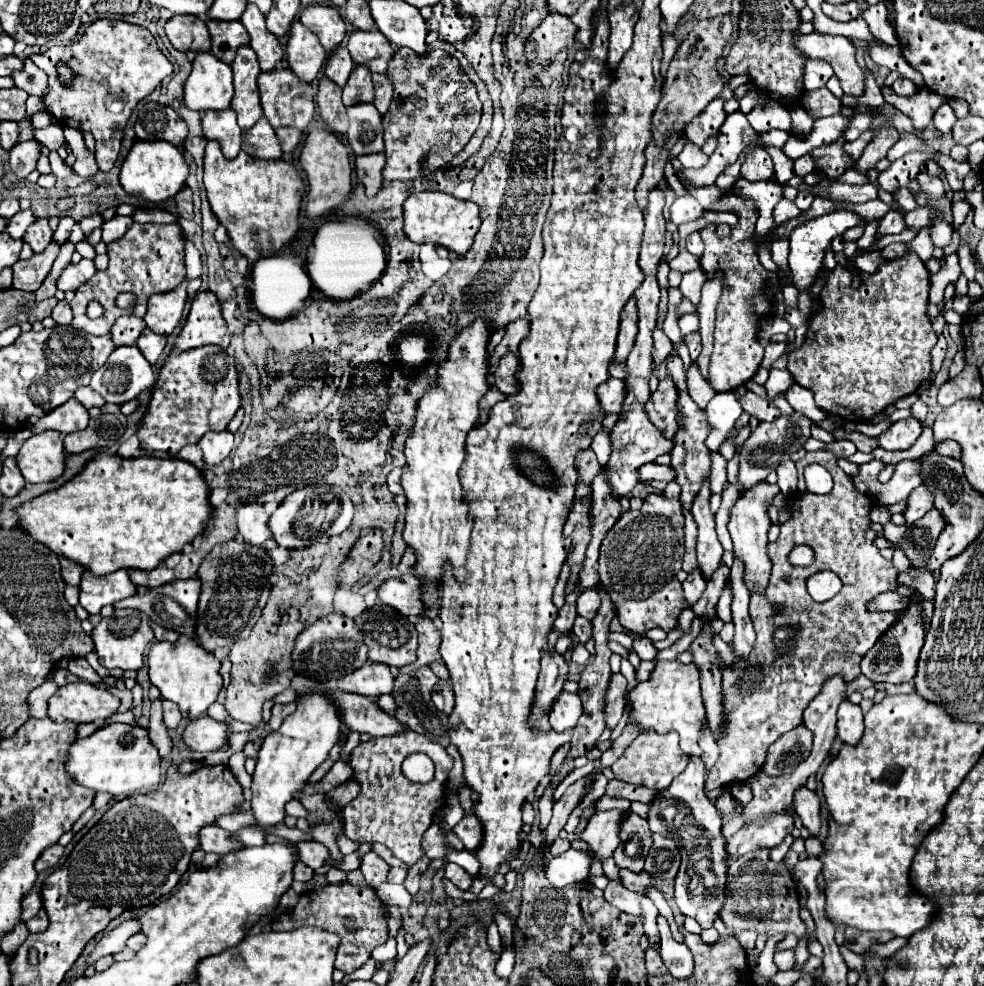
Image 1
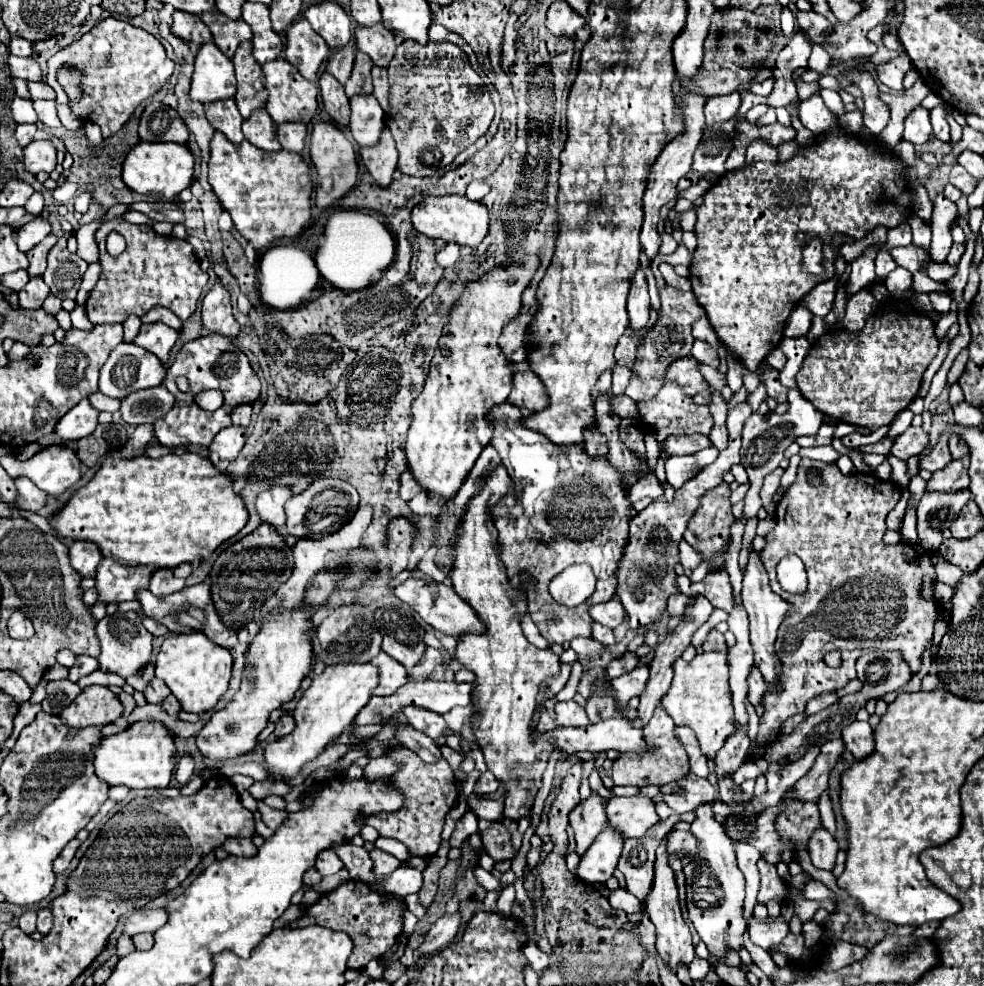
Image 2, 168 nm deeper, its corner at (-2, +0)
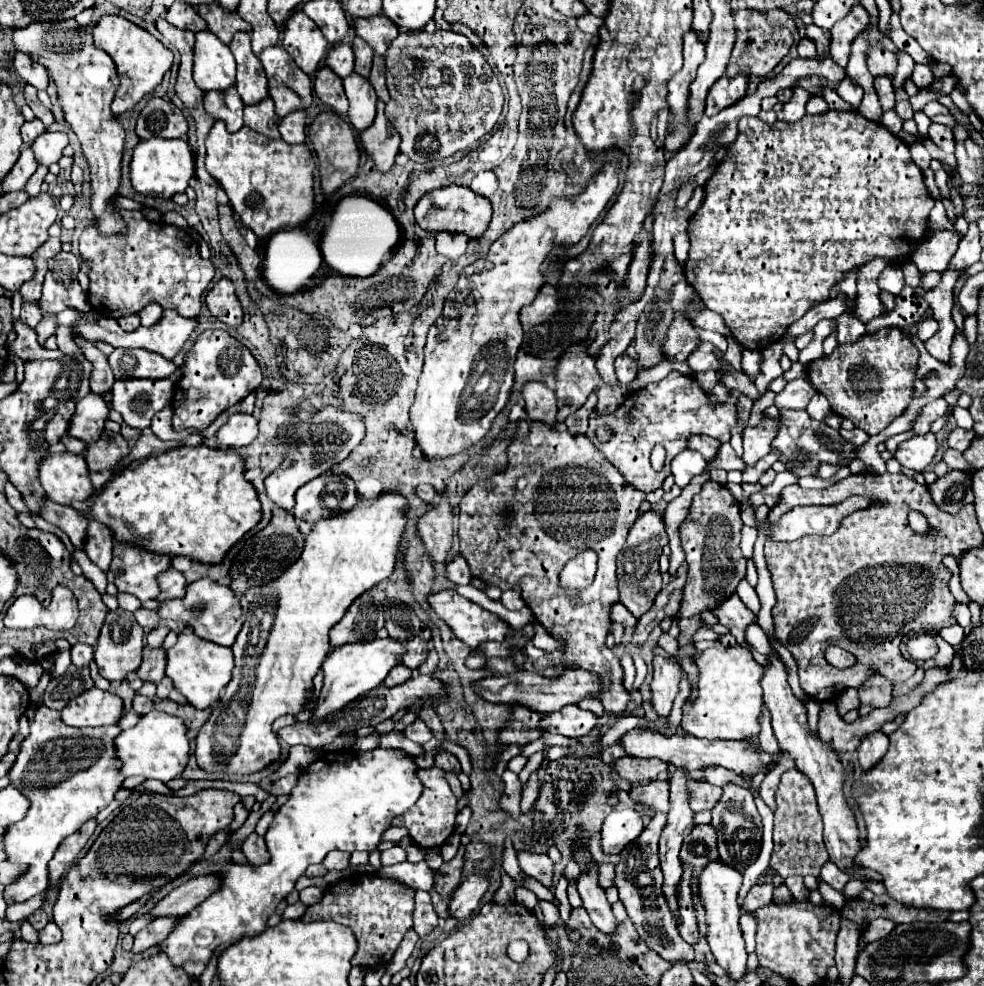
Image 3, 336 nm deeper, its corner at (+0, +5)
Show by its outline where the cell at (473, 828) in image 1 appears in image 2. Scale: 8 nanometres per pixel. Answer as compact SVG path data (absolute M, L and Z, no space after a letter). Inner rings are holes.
M491 821L489 829L481 831L481 841L483 841L483 851L493 857L495 861L503 861L503 859L513 859L515 857L515 849L511 845L511 833L509 829L501 823L501 821Z

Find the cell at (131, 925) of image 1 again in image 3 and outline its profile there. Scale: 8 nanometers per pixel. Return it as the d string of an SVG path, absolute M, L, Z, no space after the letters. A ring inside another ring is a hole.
M207 874L207 876L189 878L185 884L171 890L161 902L157 902L155 908L151 910L151 914L153 916L169 916L169 914L185 916L189 910L193 910L205 898L209 898L209 894L213 890L217 890L219 878L221 878L219 874Z

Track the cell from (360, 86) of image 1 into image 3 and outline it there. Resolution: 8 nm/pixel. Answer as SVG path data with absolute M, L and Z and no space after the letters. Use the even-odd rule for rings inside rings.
M359 36L353 40L353 52L355 52L355 72L361 74L363 78L369 76L371 72L371 60L373 60L373 48Z

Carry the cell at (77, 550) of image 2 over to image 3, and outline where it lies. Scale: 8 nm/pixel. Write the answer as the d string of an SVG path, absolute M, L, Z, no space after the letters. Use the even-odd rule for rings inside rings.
M89 522L89 542L85 546L85 554L93 564L97 564L103 572L109 570L111 564L111 546L113 546L113 534L109 534L107 526L101 526L101 522Z

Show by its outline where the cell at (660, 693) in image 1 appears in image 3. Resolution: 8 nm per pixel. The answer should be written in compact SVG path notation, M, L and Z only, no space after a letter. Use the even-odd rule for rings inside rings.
M733 646L727 650L705 650L697 654L699 674L699 698L693 704L685 704L685 716L681 728L697 738L707 740L743 740L759 734L759 716L763 712L763 690L761 674L763 666L757 664L749 650Z

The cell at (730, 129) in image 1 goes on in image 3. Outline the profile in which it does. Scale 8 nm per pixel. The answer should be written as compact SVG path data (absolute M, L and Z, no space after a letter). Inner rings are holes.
M801 86L793 88L793 98L783 104L783 108L777 112L779 122L797 122L805 116L805 106L813 94L803 90Z

